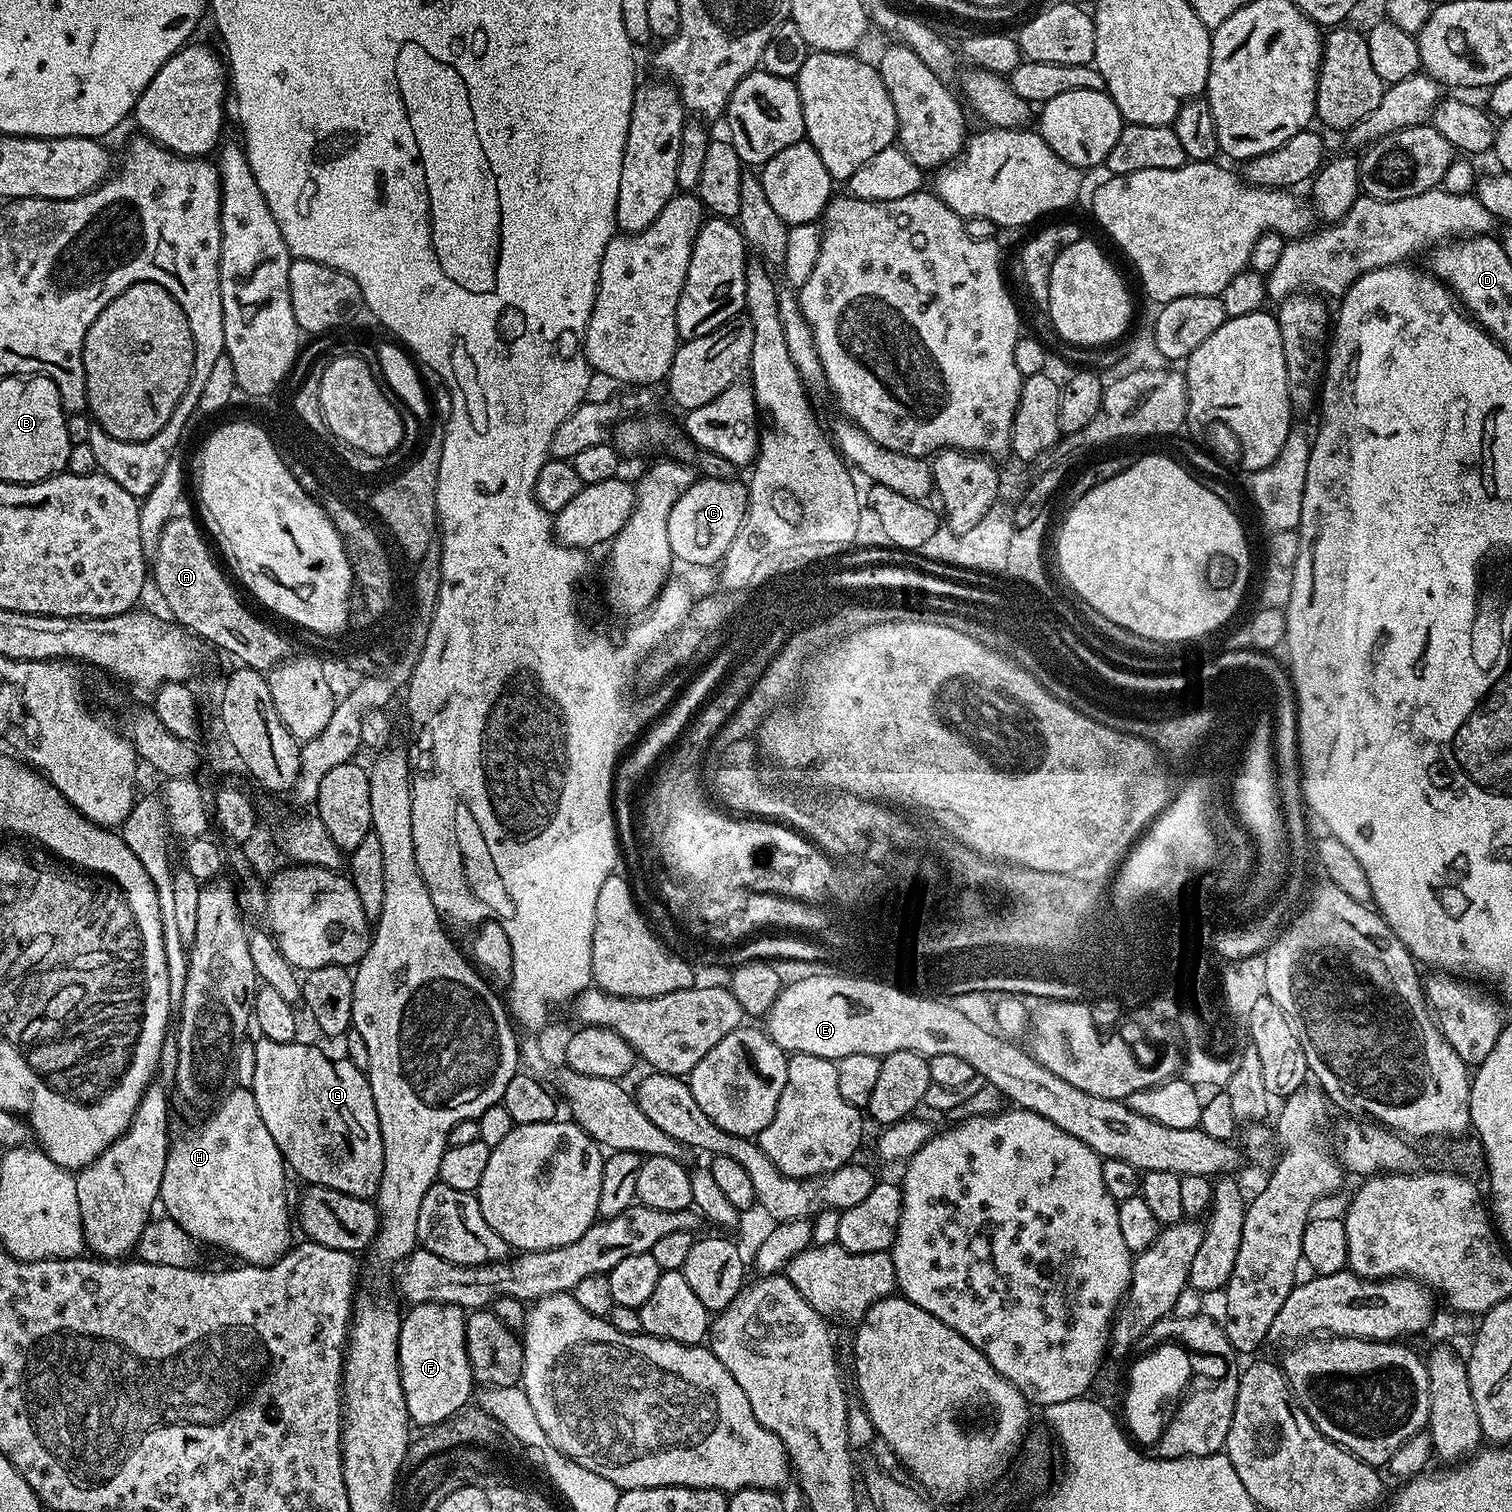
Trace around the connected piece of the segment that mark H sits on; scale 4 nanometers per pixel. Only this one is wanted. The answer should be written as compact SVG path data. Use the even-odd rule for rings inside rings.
M249 1088L231 1089L222 1104L215 1110L214 1114L198 1129L188 1132L171 1141L169 1145L166 1168L163 1171L162 1186L160 1187L159 1203L161 1207L165 1208L165 1215L167 1219L178 1222L180 1226L197 1243L210 1244L218 1248L222 1248L236 1257L243 1263L252 1265L270 1265L274 1261L278 1261L288 1251L290 1241L290 1220L292 1221L292 1214L290 1211L290 1200L288 1204L288 1192L286 1190L286 1174L288 1175L288 1168L281 1151L278 1150L277 1143L271 1137L270 1130L266 1127L266 1122L263 1121L261 1114L258 1111L258 1104L254 1101L253 1092Z

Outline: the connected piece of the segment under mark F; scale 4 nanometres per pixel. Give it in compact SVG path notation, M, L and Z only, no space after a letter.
M414 1304L407 1310L400 1322L398 1358L408 1418L413 1425L436 1425L449 1419L474 1396L466 1350L466 1312L453 1304Z

